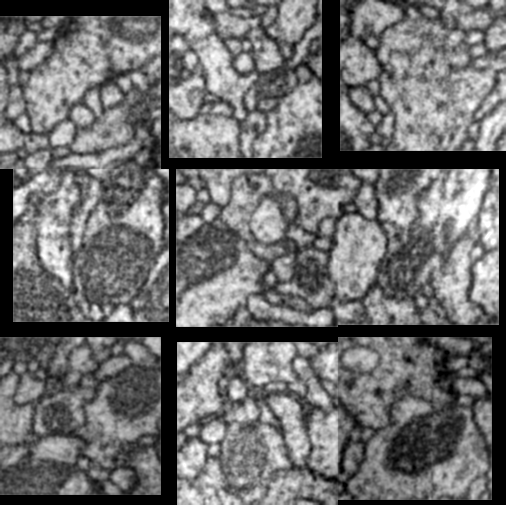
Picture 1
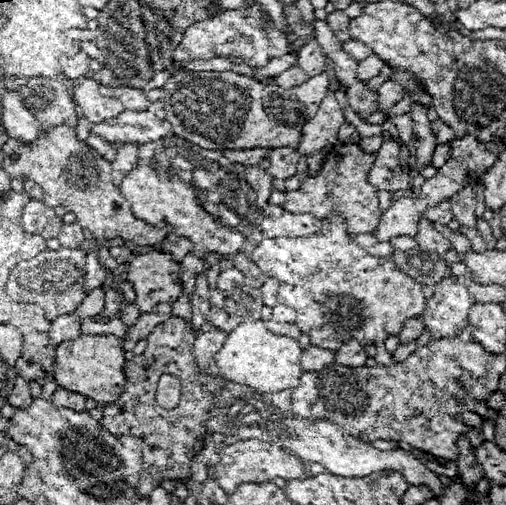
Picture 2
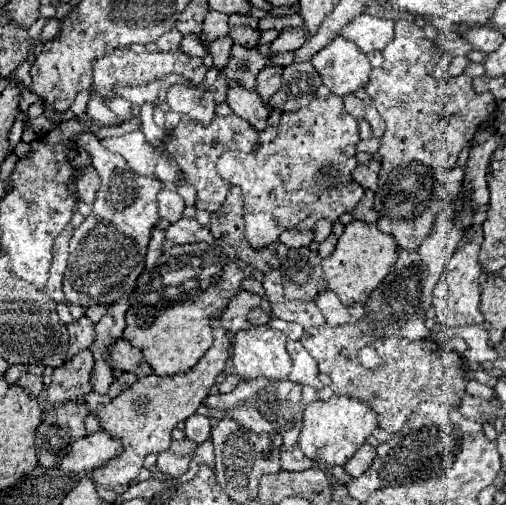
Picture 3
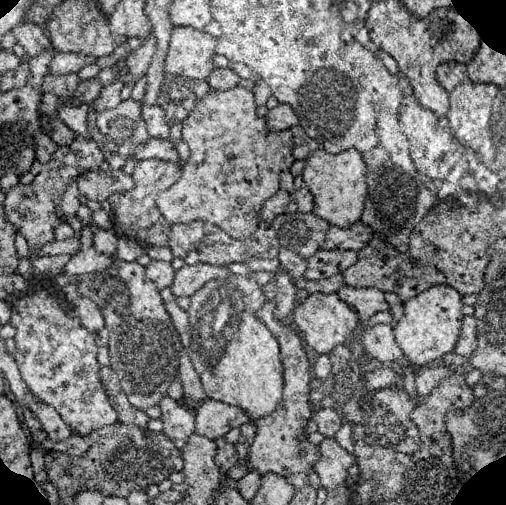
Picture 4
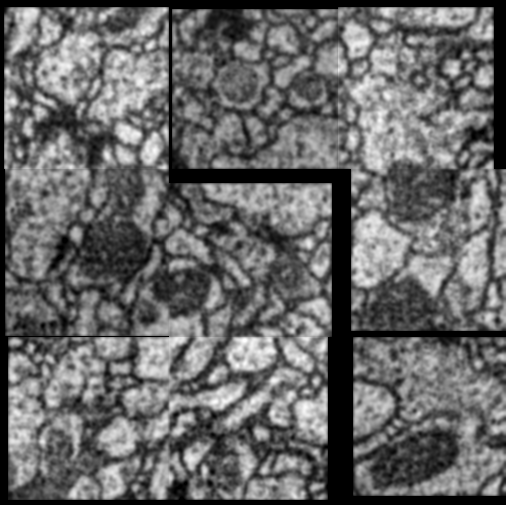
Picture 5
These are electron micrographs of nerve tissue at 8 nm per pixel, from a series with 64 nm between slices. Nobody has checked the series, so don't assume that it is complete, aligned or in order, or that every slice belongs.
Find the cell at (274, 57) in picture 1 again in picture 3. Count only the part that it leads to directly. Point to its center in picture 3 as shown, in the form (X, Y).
(271, 79)

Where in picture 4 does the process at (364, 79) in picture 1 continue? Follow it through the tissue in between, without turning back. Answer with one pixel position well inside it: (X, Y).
(191, 53)

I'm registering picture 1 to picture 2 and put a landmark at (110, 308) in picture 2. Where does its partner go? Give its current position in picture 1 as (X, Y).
(288, 408)

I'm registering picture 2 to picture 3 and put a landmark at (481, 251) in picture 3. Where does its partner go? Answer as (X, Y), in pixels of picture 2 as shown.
(297, 476)

